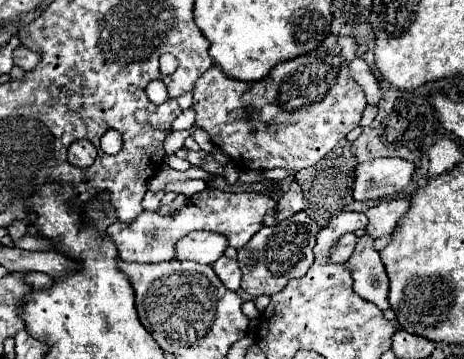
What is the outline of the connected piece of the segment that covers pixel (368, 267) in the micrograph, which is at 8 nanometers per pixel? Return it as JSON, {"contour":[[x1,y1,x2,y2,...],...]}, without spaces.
{"contour":[[369,235,359,237,355,253,347,261,347,267,353,275,353,289,365,299,375,303,381,311,389,309,389,279,385,273,385,267,381,263,379,253,373,249,373,239]]}

